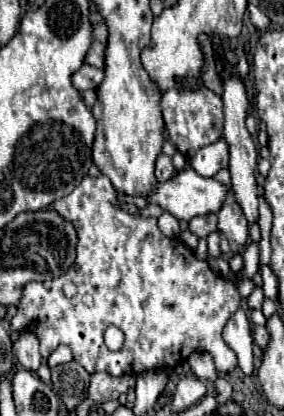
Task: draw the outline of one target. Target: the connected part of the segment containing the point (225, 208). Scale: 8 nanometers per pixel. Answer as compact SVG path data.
M233 196L219 210L219 230L227 236L231 248L245 248L249 242L247 218Z

